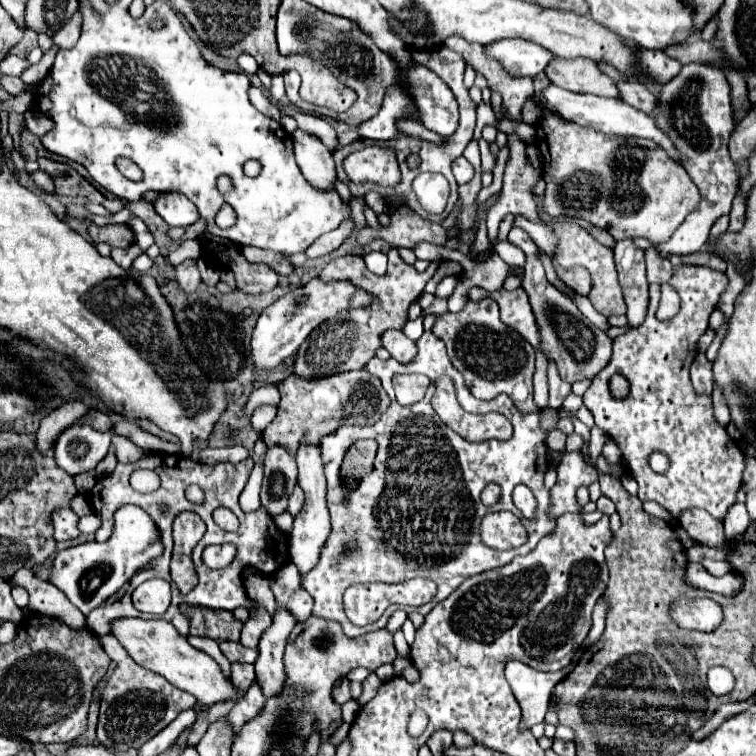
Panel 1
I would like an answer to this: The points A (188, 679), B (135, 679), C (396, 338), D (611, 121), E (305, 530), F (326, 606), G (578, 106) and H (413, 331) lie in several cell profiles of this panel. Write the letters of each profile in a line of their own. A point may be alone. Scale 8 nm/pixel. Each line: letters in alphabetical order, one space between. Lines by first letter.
A
B
C
D G
E
F
H

